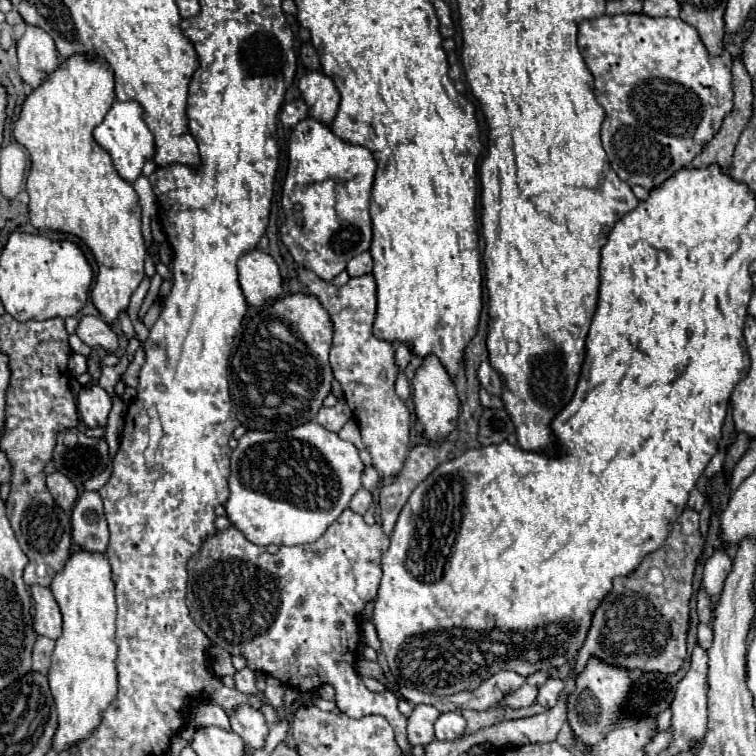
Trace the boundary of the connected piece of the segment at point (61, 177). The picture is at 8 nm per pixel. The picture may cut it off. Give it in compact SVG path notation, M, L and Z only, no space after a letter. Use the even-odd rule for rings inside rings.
M72 55L66 57L64 63L54 69L32 93L24 99L22 111L18 121L14 123L14 137L20 145L28 149L30 155L30 173L26 177L26 191L30 195L30 223L36 229L52 229L62 233L78 235L94 253L98 263L98 277L96 285L92 287L92 303L98 311L106 317L108 323L118 321L120 311L128 309L130 295L136 291L140 281L144 279L144 257L146 247L140 233L140 203L132 183L124 181L108 155L94 137L92 131L102 123L106 111L116 101L114 93L114 73L106 59L102 57L86 57L86 55Z

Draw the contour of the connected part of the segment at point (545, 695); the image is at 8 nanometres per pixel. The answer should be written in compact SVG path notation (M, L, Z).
M548 679L542 687L540 687L540 693L538 693L538 703L540 705L546 705L546 707L554 707L554 703L558 701L558 695L560 691L564 689L564 681L560 679Z

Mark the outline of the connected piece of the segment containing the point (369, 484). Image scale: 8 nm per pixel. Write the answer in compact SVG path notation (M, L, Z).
M366 467L366 469L364 469L364 475L362 475L362 485L364 485L364 489L368 489L370 493L374 493L376 487L378 487L378 481L380 481L380 477L378 477L376 469L374 469L374 467Z

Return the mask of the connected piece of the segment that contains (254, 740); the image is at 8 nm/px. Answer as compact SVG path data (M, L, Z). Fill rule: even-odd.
M240 705L234 715L230 715L232 729L244 739L250 749L262 749L268 737L268 723L264 715L248 705Z

